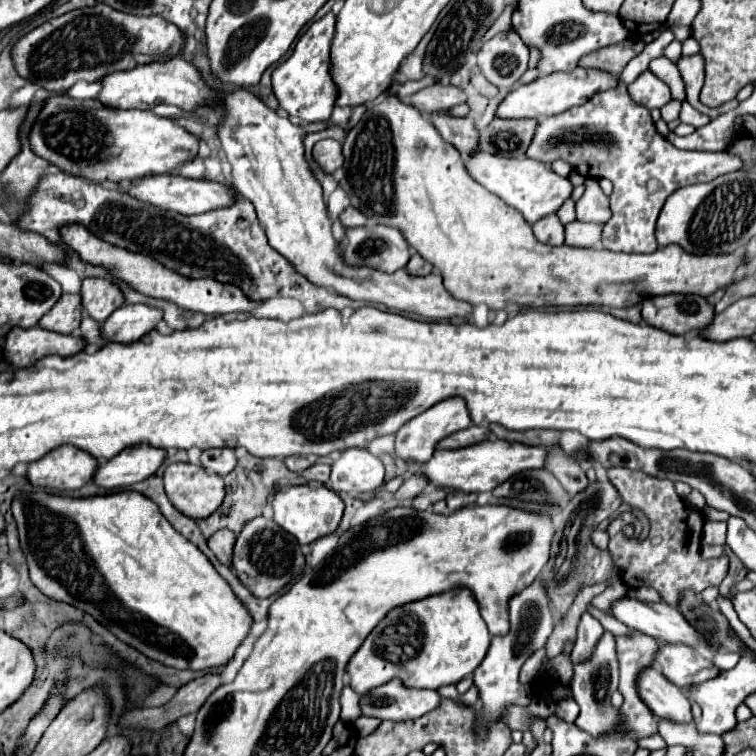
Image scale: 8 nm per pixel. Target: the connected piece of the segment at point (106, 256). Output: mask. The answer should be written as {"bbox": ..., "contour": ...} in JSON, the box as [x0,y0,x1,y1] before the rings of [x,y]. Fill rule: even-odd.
{"bbox":[60,225,258,315],"contour":[[[82,225],[62,227],[60,233],[62,233],[62,241],[68,247],[72,247],[76,253],[80,253],[86,263],[104,265],[104,267],[108,267],[110,273],[114,273],[116,279],[122,279],[122,281],[130,283],[136,291],[140,291],[144,295],[150,295],[150,297],[160,297],[160,299],[174,301],[182,309],[188,309],[188,311],[194,311],[194,313],[204,313],[204,315],[224,315],[224,313],[232,313],[232,311],[250,311],[258,305],[258,303],[246,299],[246,295],[238,287],[224,285],[224,283],[218,283],[214,279],[184,279],[182,275],[166,269],[164,265],[160,265],[158,261],[154,261],[146,255],[130,253],[122,247],[114,247],[110,243],[104,243],[102,239],[94,237]]]}

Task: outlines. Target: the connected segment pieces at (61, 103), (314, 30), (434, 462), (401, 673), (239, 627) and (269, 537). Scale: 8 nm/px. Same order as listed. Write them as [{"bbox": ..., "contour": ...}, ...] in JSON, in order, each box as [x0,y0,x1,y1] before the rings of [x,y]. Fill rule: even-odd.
[{"bbox":[30,95,198,183],"contour":[[[56,95],[50,97],[44,105],[44,109],[38,115],[38,121],[30,133],[30,145],[36,155],[50,161],[52,165],[60,167],[68,175],[84,177],[96,183],[116,183],[122,181],[136,181],[146,175],[162,175],[178,169],[180,165],[192,161],[198,157],[198,137],[190,135],[182,125],[178,125],[172,119],[158,117],[154,111],[118,111],[114,107],[102,105],[98,99],[72,99],[68,95]]]},{"bbox":[272,11,338,123],"contour":[[[330,11],[320,21],[312,23],[308,31],[300,37],[300,41],[294,47],[294,53],[288,57],[288,61],[280,63],[272,73],[272,91],[278,99],[280,109],[290,115],[298,117],[306,123],[314,121],[328,121],[334,101],[338,95],[338,89],[330,77],[330,43],[334,37],[334,25],[336,15]]]},{"bbox":[424,439,548,493],"contour":[[[488,439],[472,447],[462,447],[456,451],[436,451],[434,457],[426,463],[424,475],[430,485],[446,489],[462,489],[466,493],[492,491],[506,479],[528,469],[544,469],[548,459],[548,447],[532,447],[524,443],[510,443],[504,439]]]},{"bbox":[348,589,492,695],"contour":[[[456,589],[392,609],[350,657],[348,685],[358,695],[366,695],[390,679],[400,679],[410,689],[440,689],[472,674],[486,657],[492,637],[470,595],[468,589]]]},{"bbox":[12,489,252,671],"contour":[[[40,489],[40,491],[30,491],[30,493],[16,493],[14,499],[12,499],[12,513],[14,513],[14,519],[18,523],[20,547],[22,547],[22,551],[26,555],[32,555],[32,559],[38,565],[38,569],[30,569],[32,583],[46,597],[50,597],[54,601],[62,601],[62,603],[74,605],[74,607],[82,609],[84,613],[92,615],[100,625],[104,625],[120,641],[124,641],[130,647],[138,649],[148,659],[160,661],[160,663],[164,663],[168,667],[174,667],[174,669],[192,669],[192,671],[224,667],[234,657],[234,653],[242,645],[242,641],[250,635],[252,615],[250,615],[248,607],[232,593],[230,585],[218,575],[218,571],[206,559],[206,555],[198,547],[194,547],[194,543],[190,543],[188,539],[178,535],[178,531],[174,531],[174,527],[170,527],[166,517],[158,511],[158,505],[150,503],[150,499],[146,499],[142,493],[132,491],[132,489],[124,489],[124,491],[112,493],[112,495],[94,495],[94,497],[74,499],[74,497],[62,497],[62,495],[54,495],[54,493],[48,493],[48,491]]]},{"bbox":[232,517,304,599],"contour":[[[258,517],[246,523],[242,531],[238,533],[236,543],[234,543],[234,553],[232,553],[232,567],[236,569],[240,583],[252,595],[266,599],[302,575],[304,553],[298,541],[294,539],[294,535],[278,527],[272,519]]]}]

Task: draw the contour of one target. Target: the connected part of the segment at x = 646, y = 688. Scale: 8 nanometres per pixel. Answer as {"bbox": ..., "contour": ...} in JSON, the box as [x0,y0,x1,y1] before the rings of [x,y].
{"bbox":[638,667,690,723],"contour":[[[644,667],[638,675],[640,699],[650,707],[656,717],[676,723],[690,723],[690,701],[680,687],[674,687],[656,667]]]}

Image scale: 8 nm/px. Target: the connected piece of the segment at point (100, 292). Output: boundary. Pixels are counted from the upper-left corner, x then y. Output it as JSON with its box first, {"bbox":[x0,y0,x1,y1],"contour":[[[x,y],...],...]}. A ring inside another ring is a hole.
{"bbox":[82,277,124,323],"contour":[[[102,277],[84,279],[82,307],[92,319],[102,323],[122,305],[124,305],[124,295],[112,279],[102,279]]]}

